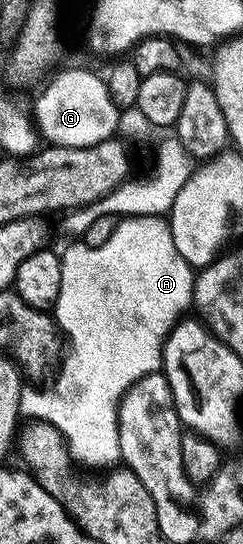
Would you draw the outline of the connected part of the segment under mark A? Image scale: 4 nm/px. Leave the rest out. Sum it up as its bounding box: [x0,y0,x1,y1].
[20,216,194,467]

